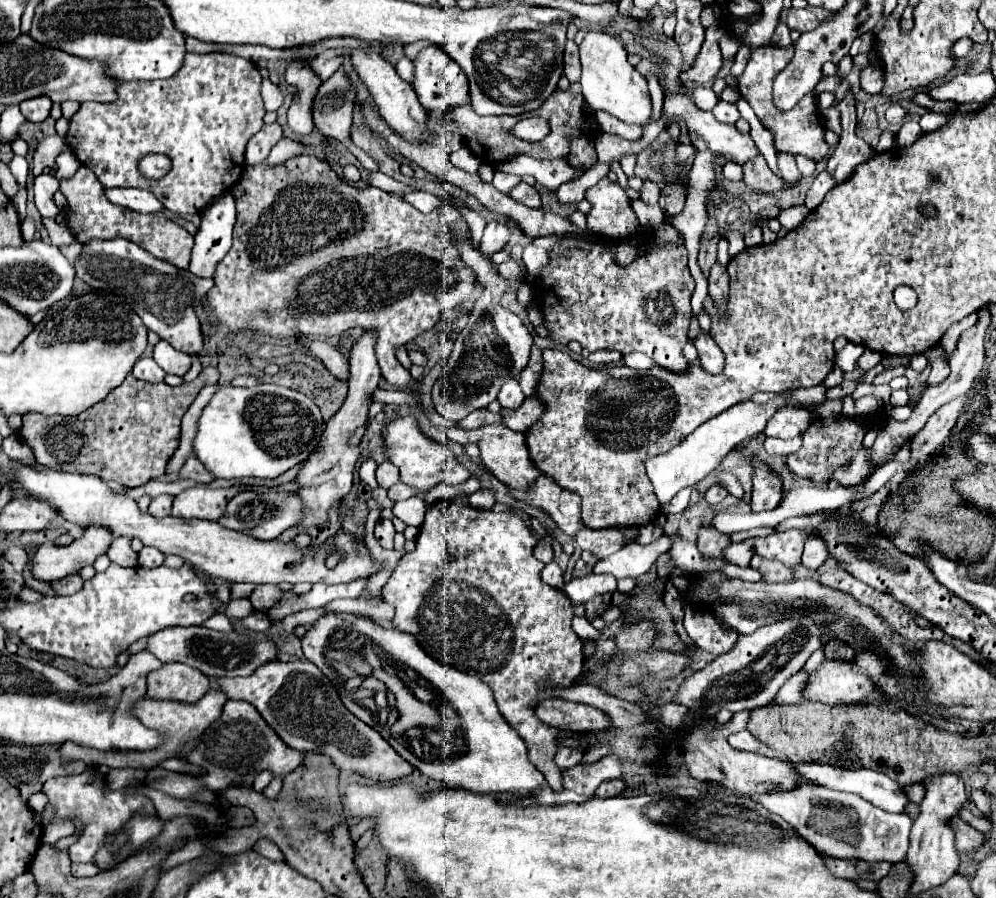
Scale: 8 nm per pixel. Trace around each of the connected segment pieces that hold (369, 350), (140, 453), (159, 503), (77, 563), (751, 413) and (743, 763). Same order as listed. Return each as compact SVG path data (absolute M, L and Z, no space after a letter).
M366 332L350 352L348 396L344 404L338 408L338 412L324 424L324 432L318 448L304 460L298 476L294 478L294 482L298 484L298 490L294 490L294 494L304 504L302 510L304 518L300 520L300 524L294 526L300 532L308 532L310 528L322 528L324 524L328 524L328 514L332 506L340 504L342 498L350 492L354 468L360 458L360 446L352 446L350 440L356 434L356 430L368 422L372 392L378 388L378 382L380 382L380 368L374 354L374 332Z
M208 366L194 382L168 386L164 382L148 384L128 374L106 400L90 406L74 418L26 414L18 434L28 442L34 450L36 462L42 466L60 472L98 474L102 480L114 482L116 486L136 488L164 474L170 456L178 448L180 420L184 412L206 384L218 382L218 376L218 368Z
M162 494L162 496L156 496L156 498L152 498L152 502L150 502L150 514L152 516L156 516L156 518L162 518L162 516L170 516L170 508L172 508L172 496L166 496L166 494Z
M88 526L84 536L74 540L70 546L40 546L34 556L34 578L54 582L68 574L78 574L80 568L94 564L94 560L108 550L112 534L102 526Z
M818 384L814 388L798 388L792 392L792 396L788 400L782 398L772 398L766 404L756 404L752 400L746 402L738 402L738 406L732 406L730 410L710 418L710 422L704 422L702 426L698 426L698 430L694 430L692 434L688 434L678 446L674 446L674 450L654 456L650 460L646 460L646 472L648 478L652 482L654 488L654 496L660 504L660 508L664 508L666 504L670 504L670 500L688 486L696 486L706 474L710 474L712 470L716 470L722 462L722 458L740 442L760 434L766 426L766 422L778 412L778 406L794 406L794 408L806 408L806 410L814 410L816 406L826 402L826 392L828 388L824 384Z
M734 714L734 718L728 724L718 724L716 720L702 720L698 728L692 730L690 742L696 746L688 746L684 754L684 764L688 768L688 774L698 780L698 782L710 782L714 786L722 786L734 794L748 794L748 796L758 796L758 794L768 794L770 790L792 790L794 784L802 782L804 778L794 772L794 768L788 768L786 764L778 760L764 758L762 754L756 752L744 752L736 750L726 742L726 736L730 732L738 732L746 728L746 714Z

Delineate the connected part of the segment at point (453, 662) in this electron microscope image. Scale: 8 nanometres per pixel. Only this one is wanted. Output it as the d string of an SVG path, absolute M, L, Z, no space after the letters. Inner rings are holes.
M464 496L440 500L434 506L428 504L426 520L416 538L416 550L398 562L394 574L382 588L382 596L384 602L396 608L392 618L396 630L414 636L434 660L480 676L490 686L502 716L524 738L530 762L546 776L550 788L562 790L560 768L554 764L560 730L534 718L532 708L536 702L548 698L540 694L540 682L546 686L570 686L582 672L586 656L582 652L582 638L570 626L574 618L572 602L562 590L542 582L540 572L544 564L532 556L534 546L534 536L514 512L494 514L492 510L476 510L464 502ZM448 556L456 560L448 562Z

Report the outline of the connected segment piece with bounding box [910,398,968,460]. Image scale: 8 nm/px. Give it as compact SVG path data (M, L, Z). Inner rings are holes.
M958 398L942 408L938 408L926 422L926 426L912 438L910 442L910 452L912 458L924 460L928 458L934 450L938 450L946 438L950 436L950 430L954 428L958 416L962 414L968 398Z

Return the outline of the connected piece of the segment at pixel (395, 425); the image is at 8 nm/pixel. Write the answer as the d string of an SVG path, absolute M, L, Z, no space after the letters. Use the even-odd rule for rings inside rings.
M412 416L398 418L398 420L390 422L384 428L384 438L386 438L386 450L388 450L388 456L390 456L390 462L400 468L400 482L418 488L420 496L426 490L430 490L432 486L436 486L438 482L460 484L460 482L464 482L464 480L470 478L470 472L466 468L462 468L454 460L452 452L444 444L428 440L420 432L420 428L418 428L418 424L416 424L416 420Z

